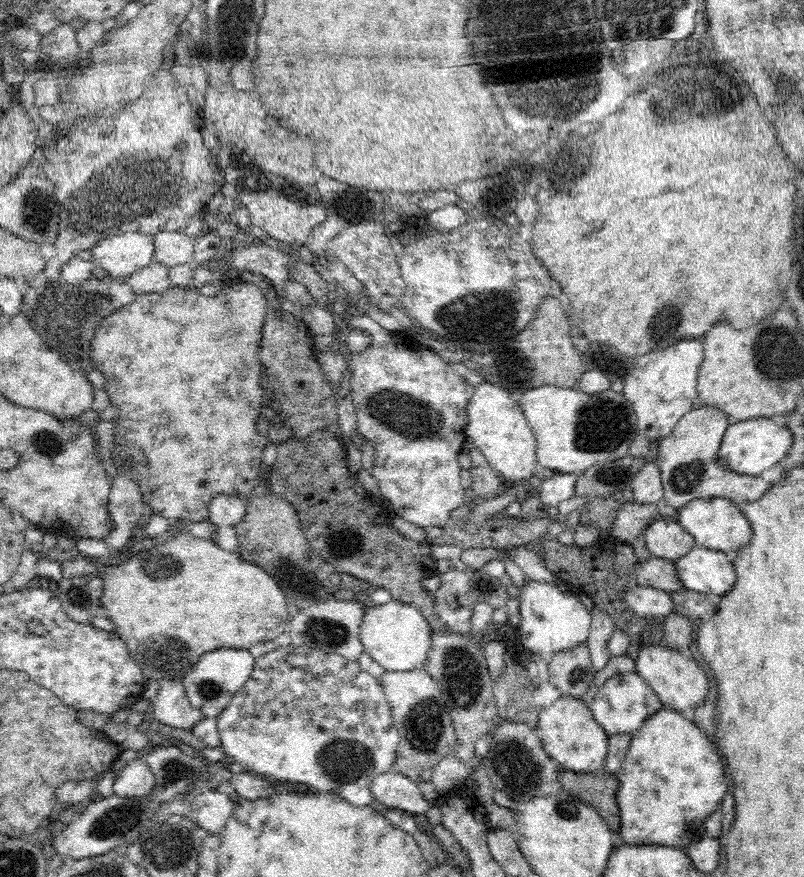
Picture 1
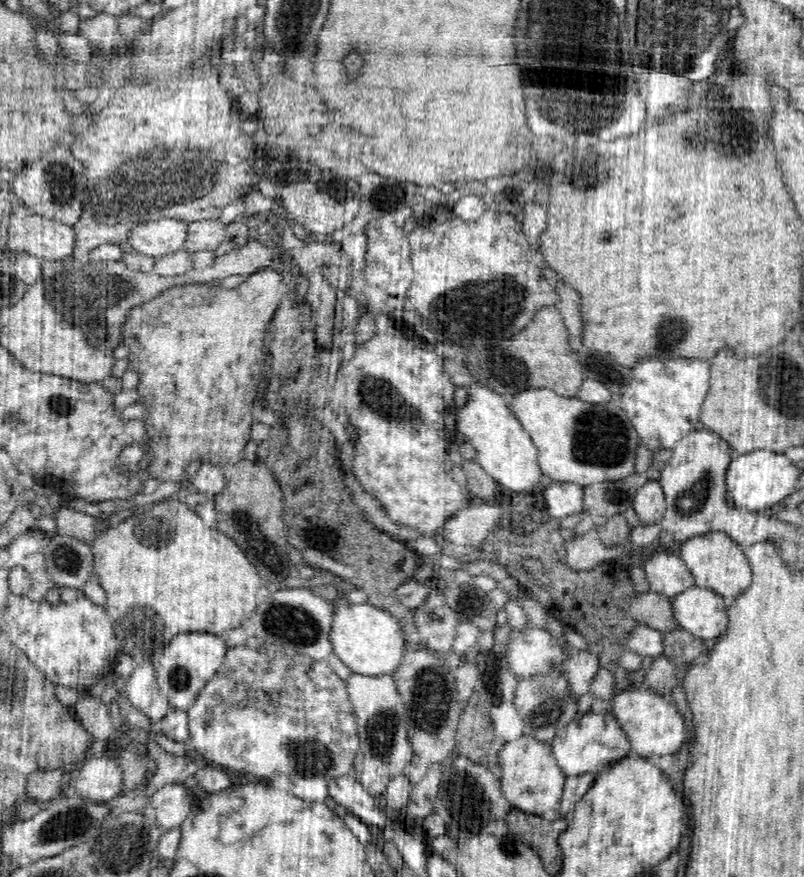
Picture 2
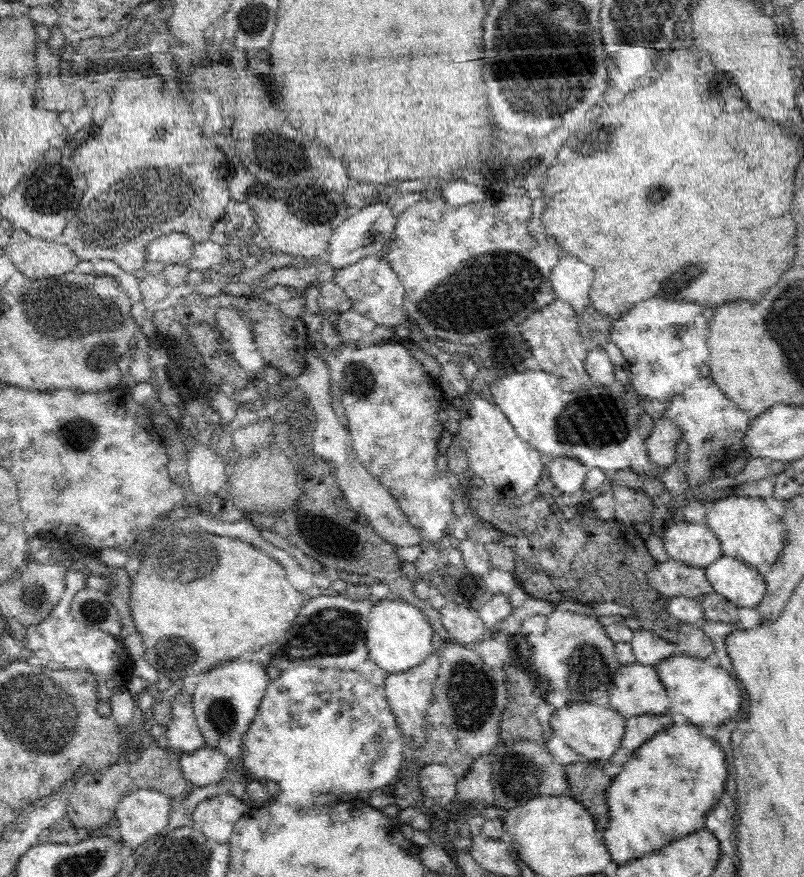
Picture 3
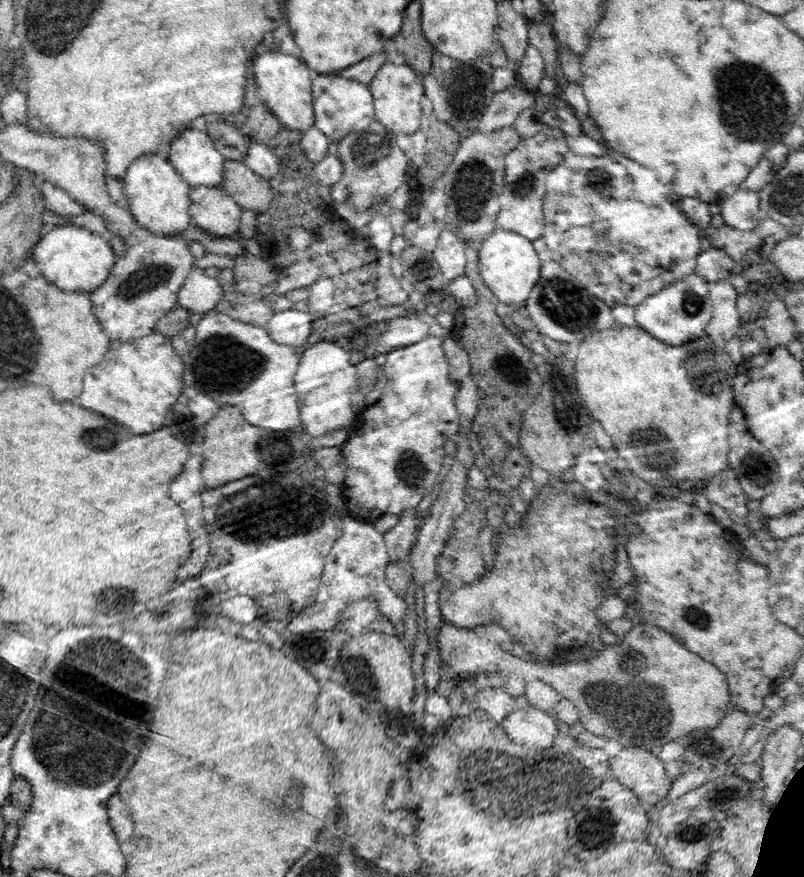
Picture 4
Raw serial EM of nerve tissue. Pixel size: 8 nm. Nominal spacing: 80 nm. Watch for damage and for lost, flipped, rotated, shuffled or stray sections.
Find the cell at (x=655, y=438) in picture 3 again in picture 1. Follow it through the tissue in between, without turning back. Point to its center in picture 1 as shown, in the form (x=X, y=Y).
(x=648, y=488)

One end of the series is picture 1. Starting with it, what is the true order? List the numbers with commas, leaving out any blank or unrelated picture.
1, 2, 4, 3

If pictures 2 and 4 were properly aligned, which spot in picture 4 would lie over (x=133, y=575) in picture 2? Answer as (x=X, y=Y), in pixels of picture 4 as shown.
(x=697, y=425)

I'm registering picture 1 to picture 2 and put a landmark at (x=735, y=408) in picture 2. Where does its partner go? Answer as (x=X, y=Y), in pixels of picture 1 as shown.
(x=735, y=378)

